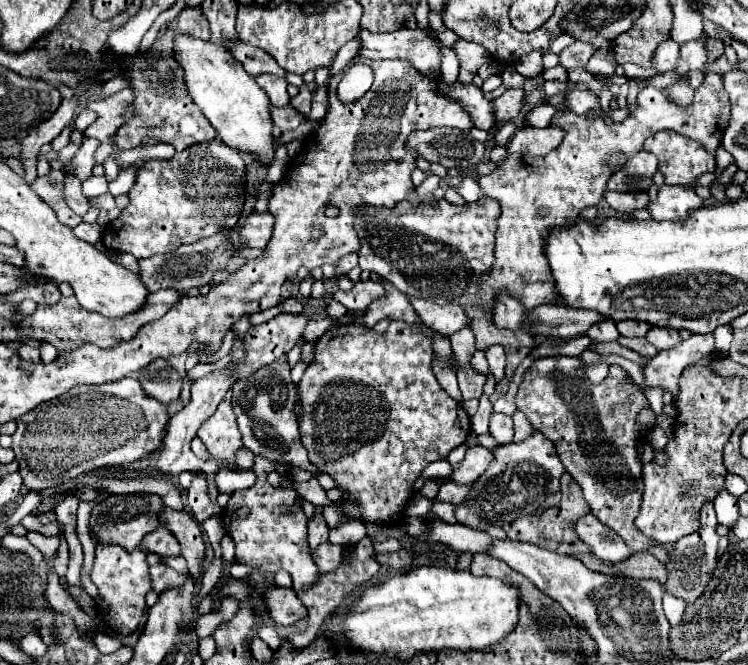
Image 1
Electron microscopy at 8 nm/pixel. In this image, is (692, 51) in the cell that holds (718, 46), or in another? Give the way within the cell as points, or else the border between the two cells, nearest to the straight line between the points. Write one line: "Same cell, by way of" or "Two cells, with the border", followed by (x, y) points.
Two cells, with the border (710, 38), (707, 42), (707, 54), (708, 61), (710, 63)

